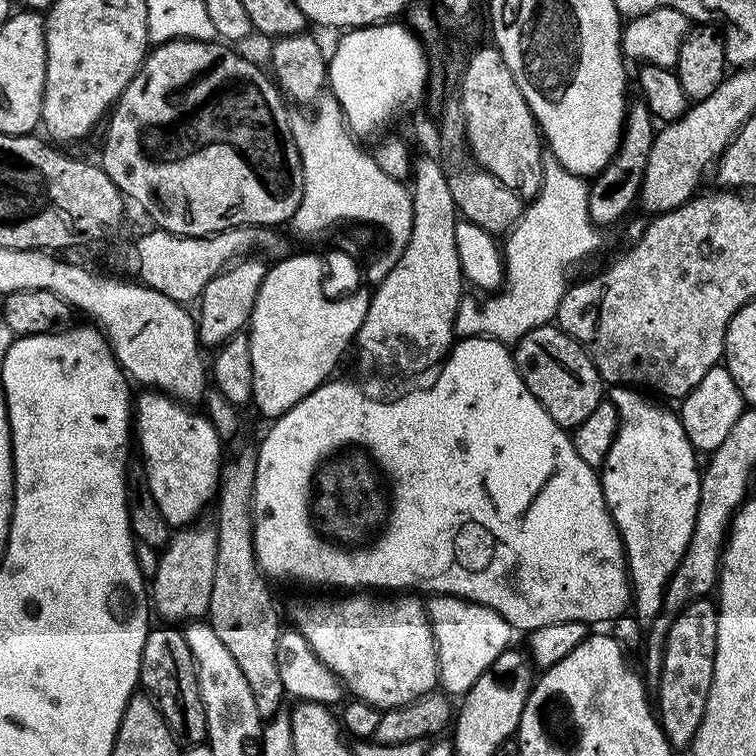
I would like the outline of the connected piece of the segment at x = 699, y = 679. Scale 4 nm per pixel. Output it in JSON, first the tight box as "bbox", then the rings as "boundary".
{"bbox":[658,599,718,750],"boundary":[[[711,599],[696,600],[687,604],[672,621],[662,662],[658,691],[658,719],[664,729],[668,745],[674,750],[687,749],[696,736],[706,710],[710,682],[714,678],[714,658],[718,642],[718,608]]]}

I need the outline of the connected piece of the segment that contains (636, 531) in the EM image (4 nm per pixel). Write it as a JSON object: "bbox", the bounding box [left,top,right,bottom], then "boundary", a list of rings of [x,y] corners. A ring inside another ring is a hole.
{"bbox":[600,385,702,630],"boundary":[[[613,385],[609,389],[608,399],[618,410],[619,428],[600,469],[603,496],[619,530],[628,562],[632,611],[644,630],[650,628],[663,611],[664,591],[669,578],[680,565],[689,545],[697,516],[698,498],[701,496],[702,475],[700,464],[696,462],[698,454],[686,436],[679,415],[673,409],[670,411],[654,404],[646,396],[649,395],[625,385]]]}

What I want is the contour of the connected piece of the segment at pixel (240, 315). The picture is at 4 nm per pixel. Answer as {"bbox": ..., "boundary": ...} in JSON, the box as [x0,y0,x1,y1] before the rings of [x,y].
{"bbox":[196,258,269,350],"boundary":[[[241,258],[206,282],[206,290],[202,290],[198,298],[200,312],[196,321],[196,333],[200,335],[200,343],[205,349],[215,350],[231,336],[241,335],[247,329],[254,302],[258,302],[258,290],[269,270],[263,259],[256,259],[260,258]]]}

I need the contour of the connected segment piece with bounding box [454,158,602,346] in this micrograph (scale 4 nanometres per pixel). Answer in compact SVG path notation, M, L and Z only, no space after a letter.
M554 158L545 159L540 192L525 207L520 221L507 233L502 244L506 283L495 294L460 297L455 335L482 336L512 346L530 334L530 330L553 323L564 293L570 287L568 271L599 246L600 236L601 229L590 218L585 177L575 176Z

